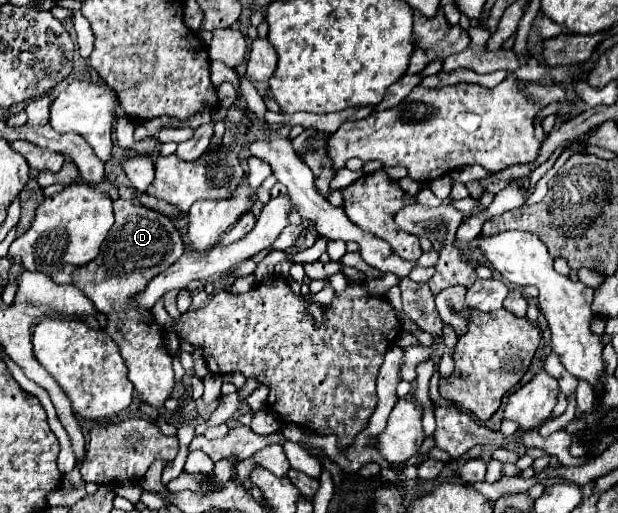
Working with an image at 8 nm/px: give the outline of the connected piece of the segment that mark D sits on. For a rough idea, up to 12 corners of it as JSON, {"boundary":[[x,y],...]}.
{"boundary":[[113,202],[97,258],[63,266],[107,317],[135,390],[163,410],[175,386],[165,332],[125,300],[181,258],[167,216]]}

